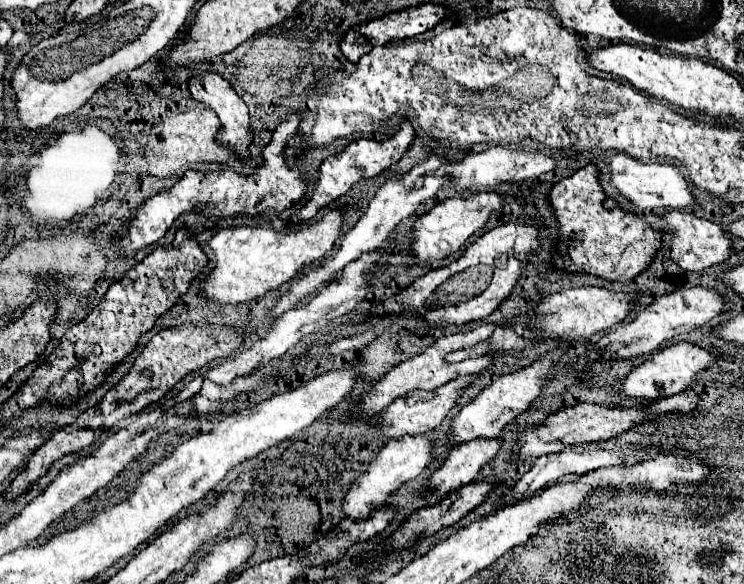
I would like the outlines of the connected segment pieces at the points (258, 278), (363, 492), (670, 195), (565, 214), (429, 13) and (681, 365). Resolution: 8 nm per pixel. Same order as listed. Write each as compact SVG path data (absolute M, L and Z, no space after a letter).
M331 209L323 215L323 219L303 227L299 231L283 229L273 231L269 225L259 227L231 227L221 229L209 239L209 247L215 253L213 271L199 283L201 291L205 291L207 301L215 303L245 303L251 299L263 297L267 291L281 287L307 263L319 261L333 251L333 243L341 233L343 211Z
M431 433L417 437L403 437L401 441L387 441L377 457L369 463L365 473L353 479L347 495L343 497L343 517L353 521L365 521L375 509L381 509L387 503L387 497L399 489L409 479L415 479L435 457L435 447L429 441Z
M615 153L609 159L607 167L611 173L611 179L609 179L611 187L619 191L623 197L627 197L639 209L679 209L695 203L695 197L691 195L681 169L675 165L643 163L625 153Z
M587 165L587 167L579 169L577 173L573 173L571 177L555 183L555 187L549 191L547 199L555 213L557 225L559 225L559 243L557 243L557 251L551 257L551 263L555 269L565 269L571 273L589 273L589 275L601 277L605 281L625 283L649 267L657 249L661 247L661 231L651 229L641 217L625 213L623 209L619 209L619 205L615 201L605 197L597 175L599 175L597 167Z
M419 5L419 7L409 7L409 9L403 9L403 11L389 13L389 15L381 17L381 19L373 19L373 21L355 25L341 39L341 53L353 63L363 53L369 53L369 49L373 49L375 45L387 45L387 43L391 43L395 39L411 39L411 37L415 37L419 33L425 33L425 31L433 29L445 17L445 13L449 13L449 11L445 7L439 7L439 5Z
M677 343L677 345L669 345L661 351L655 353L655 357L647 359L645 363L641 363L639 367L635 367L621 383L619 391L615 393L619 399L663 399L663 397L671 397L677 393L683 393L691 383L691 379L707 369L707 365L711 361L717 361L717 353L707 351L699 345L693 343Z

